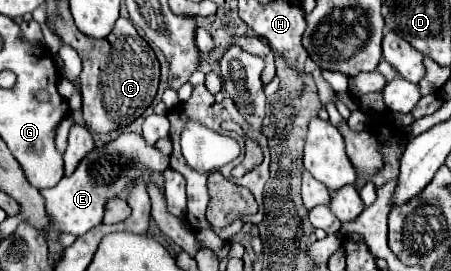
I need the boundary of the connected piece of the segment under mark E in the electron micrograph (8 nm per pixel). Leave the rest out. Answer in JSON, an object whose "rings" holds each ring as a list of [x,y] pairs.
{"rings":[[[124,128],[116,140],[96,146],[92,152],[88,152],[70,176],[64,176],[56,186],[40,192],[46,200],[46,212],[52,218],[52,226],[62,234],[82,236],[102,222],[104,208],[110,198],[124,196],[130,184],[134,184],[138,178],[152,172],[164,172],[166,168],[168,156],[150,146],[138,132]]]}

